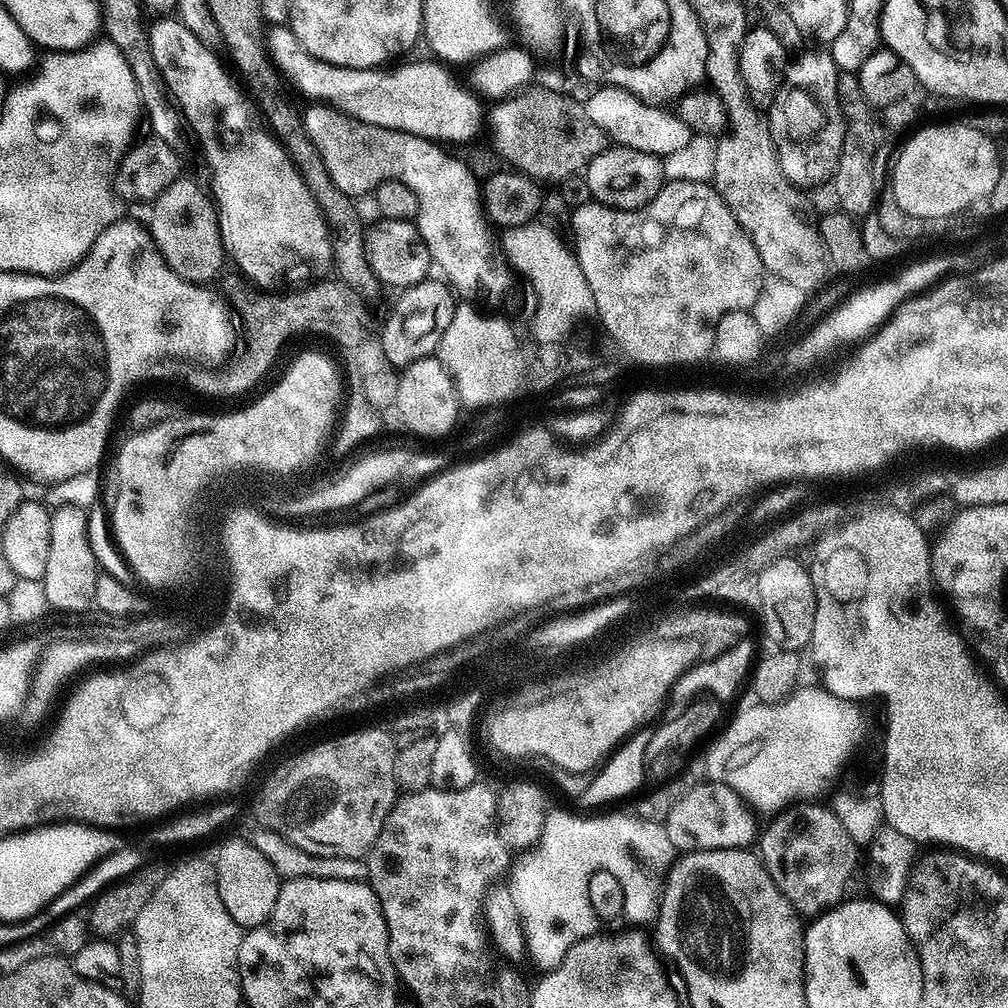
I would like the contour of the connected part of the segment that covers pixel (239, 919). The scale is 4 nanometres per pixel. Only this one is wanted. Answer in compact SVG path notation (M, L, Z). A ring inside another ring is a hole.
M251 839L228 840L216 852L214 859L216 869L216 889L234 922L241 930L257 928L265 924L272 912L274 902L278 902L282 878L266 862L263 854L253 846Z

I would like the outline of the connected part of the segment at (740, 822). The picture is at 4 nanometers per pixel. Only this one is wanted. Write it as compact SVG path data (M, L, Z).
M703 782L686 793L670 810L663 826L677 853L748 848L757 839L758 824L752 818L753 809L728 784Z

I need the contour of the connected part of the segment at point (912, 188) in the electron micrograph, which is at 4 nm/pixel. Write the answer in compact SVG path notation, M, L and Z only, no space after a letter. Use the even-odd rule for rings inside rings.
M968 122L932 124L915 132L903 141L904 149L902 144L890 168L890 187L905 212L942 219L958 210L960 204L991 194L1000 178L1002 157L996 153L996 144L989 133L980 132Z

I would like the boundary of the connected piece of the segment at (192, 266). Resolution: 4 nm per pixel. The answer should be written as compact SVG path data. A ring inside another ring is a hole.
M181 178L170 182L170 186L166 186L166 190L162 190L162 194L158 194L158 198L151 201L150 208L152 213L149 214L148 220L146 219L146 227L170 270L174 270L174 274L178 274L183 280L189 280L192 284L204 286L212 282L208 280L219 274L224 260L226 264L224 243L220 237L220 217L213 197L207 191L204 193L194 181Z

